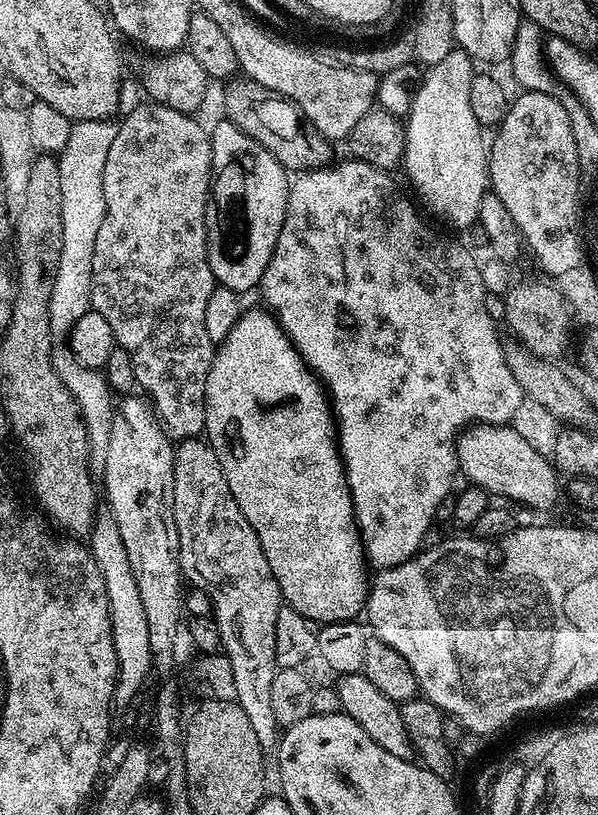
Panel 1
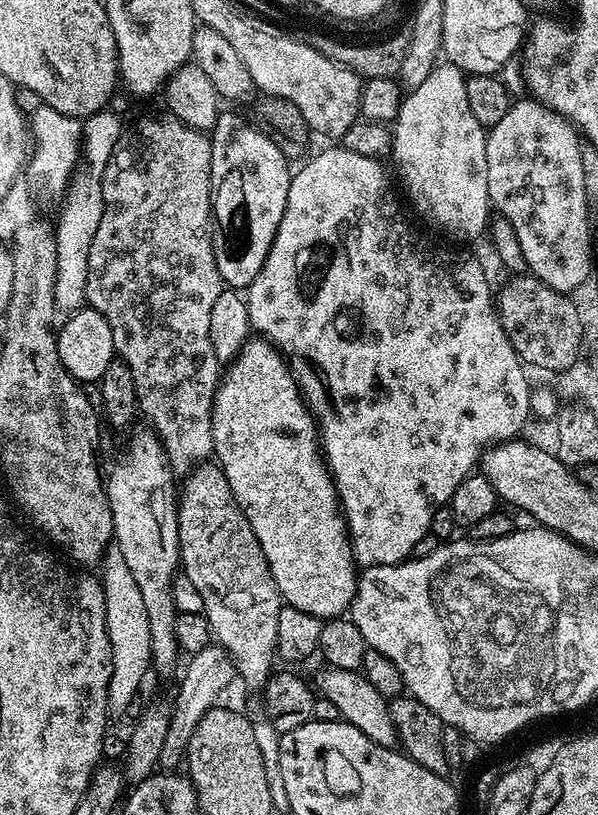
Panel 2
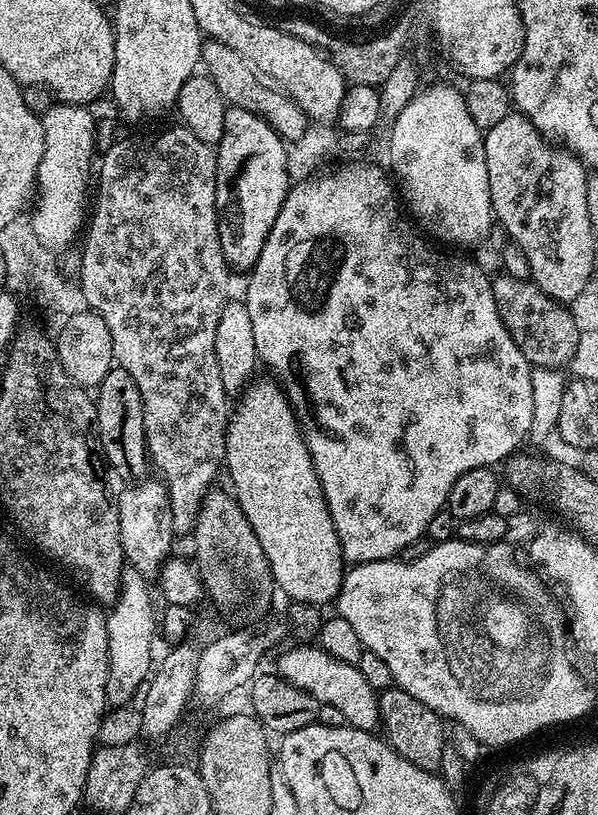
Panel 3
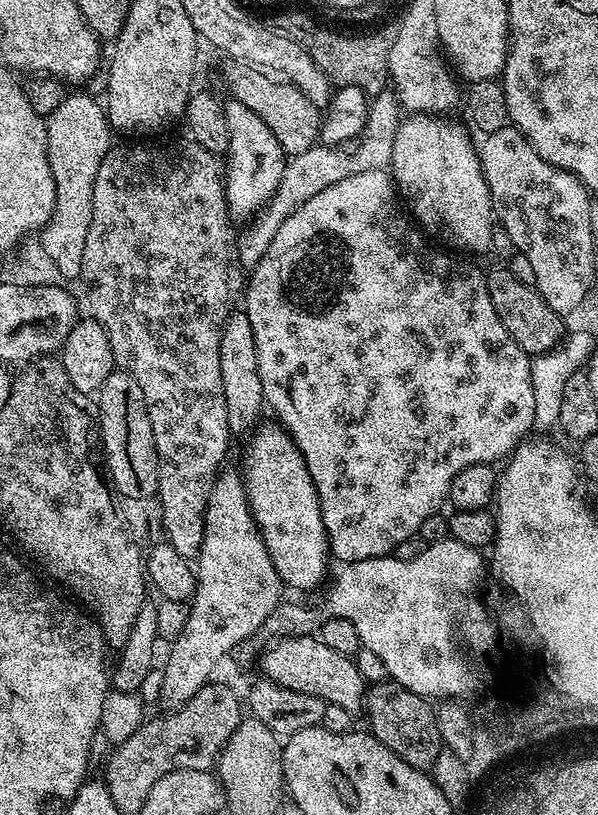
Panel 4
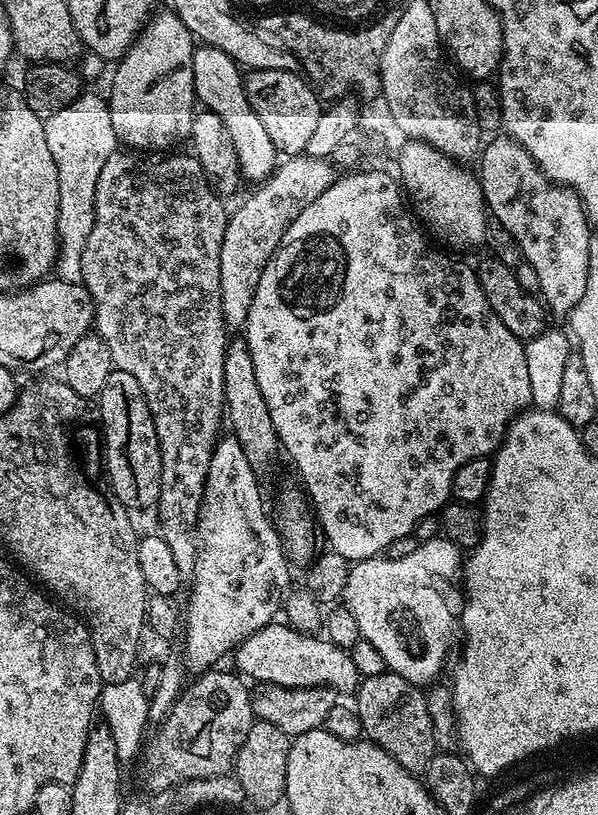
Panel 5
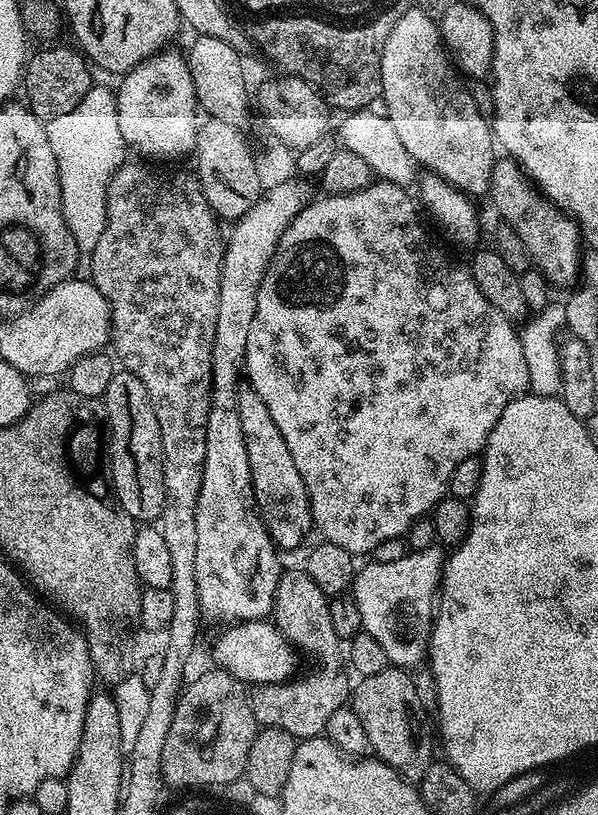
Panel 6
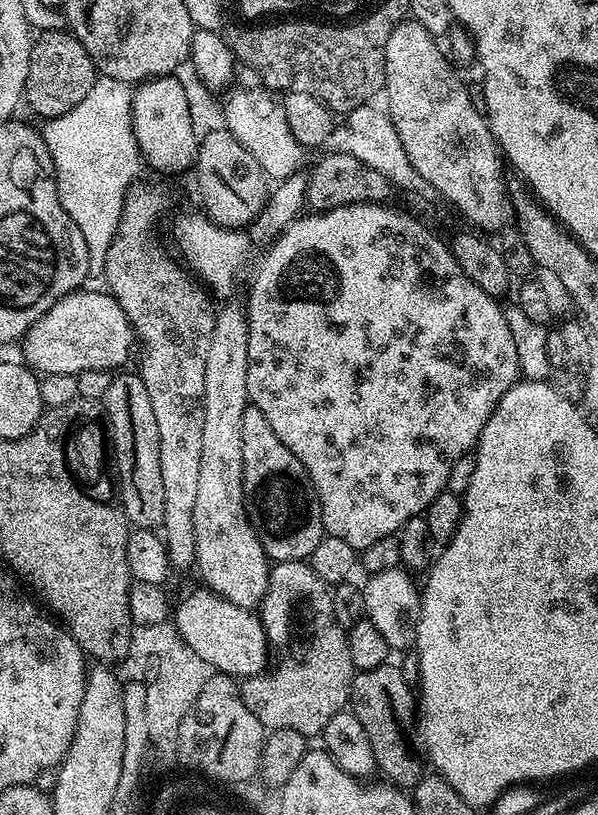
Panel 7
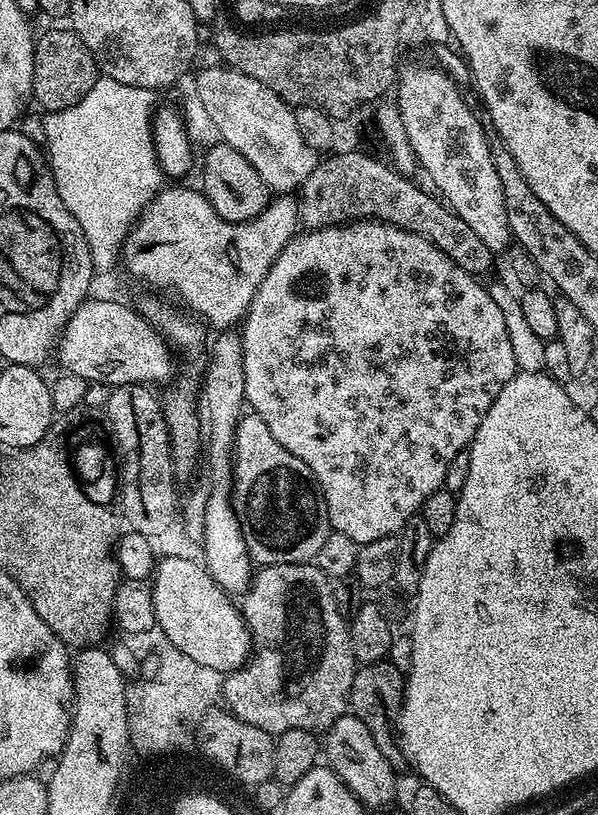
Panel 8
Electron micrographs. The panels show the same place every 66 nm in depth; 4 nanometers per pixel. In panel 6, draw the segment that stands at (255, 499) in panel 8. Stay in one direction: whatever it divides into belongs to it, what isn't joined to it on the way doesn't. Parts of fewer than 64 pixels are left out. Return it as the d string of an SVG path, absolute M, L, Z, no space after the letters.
M250 386L237 391L236 409L238 422L242 422L242 438L246 438L246 458L250 458L256 513L260 515L277 549L296 548L307 538L308 531L311 533L314 528L306 482L302 482L302 474L298 474L298 466L294 466L294 457L290 455L290 449L286 447L274 418L270 418L266 402L262 402L262 398L258 398Z

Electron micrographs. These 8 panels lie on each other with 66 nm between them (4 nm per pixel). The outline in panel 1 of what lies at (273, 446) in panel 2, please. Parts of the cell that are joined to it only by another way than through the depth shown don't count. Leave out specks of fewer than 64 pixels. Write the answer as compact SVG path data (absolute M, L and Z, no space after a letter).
M245 311L227 339L215 349L212 365L206 378L206 394L204 395L206 443L214 450L222 466L222 474L226 474L226 482L230 482L230 494L234 494L234 502L238 502L238 510L246 514L246 522L254 526L258 534L258 542L262 542L266 562L270 562L270 570L280 587L283 603L287 607L298 610L298 614L315 620L317 625L351 620L361 615L370 584L366 576L364 580L364 568L366 569L364 545L360 542L360 529L356 526L356 515L352 512L352 499L348 497L348 485L344 482L344 466L340 462L338 440L334 435L334 420L330 415L330 404L317 377L310 371L304 359L298 355L296 347L277 324L275 317L267 311L259 311Z

